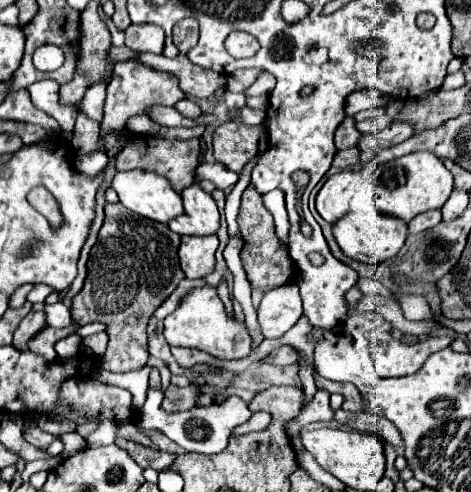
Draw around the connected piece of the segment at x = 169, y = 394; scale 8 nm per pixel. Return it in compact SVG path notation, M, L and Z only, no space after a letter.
M170 385L164 391L164 401L162 401L162 409L166 413L178 413L178 411L188 411L192 407L196 407L196 399L198 395L202 395L198 385L188 385L188 387L178 387L178 385Z

